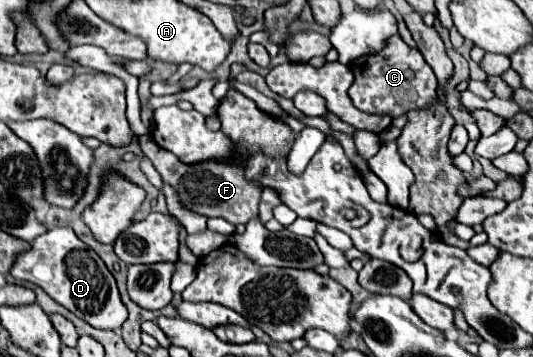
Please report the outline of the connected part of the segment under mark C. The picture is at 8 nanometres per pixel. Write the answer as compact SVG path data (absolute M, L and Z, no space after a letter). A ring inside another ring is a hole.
M400 36L390 38L382 52L354 60L350 64L350 70L354 74L354 82L348 94L354 106L362 112L398 118L408 114L410 110L430 108L434 106L434 102L438 102L438 78L434 76L434 70L430 70L422 54L416 48L410 48Z

